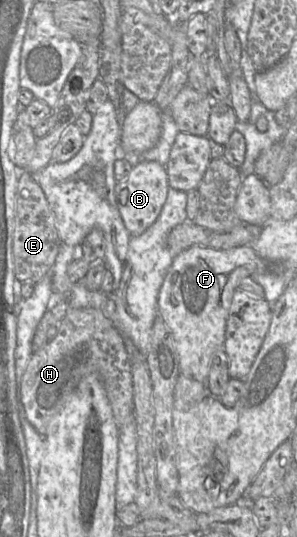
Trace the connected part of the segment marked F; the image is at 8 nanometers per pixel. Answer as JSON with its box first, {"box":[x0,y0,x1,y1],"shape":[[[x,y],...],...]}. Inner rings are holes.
{"box":[158,246,280,382],"shape":[[[192,246],[174,257],[159,291],[158,310],[172,332],[180,373],[206,382],[212,356],[224,349],[229,308],[239,283],[243,278],[264,270],[279,271],[280,267],[266,263],[252,246],[228,250]]]}

